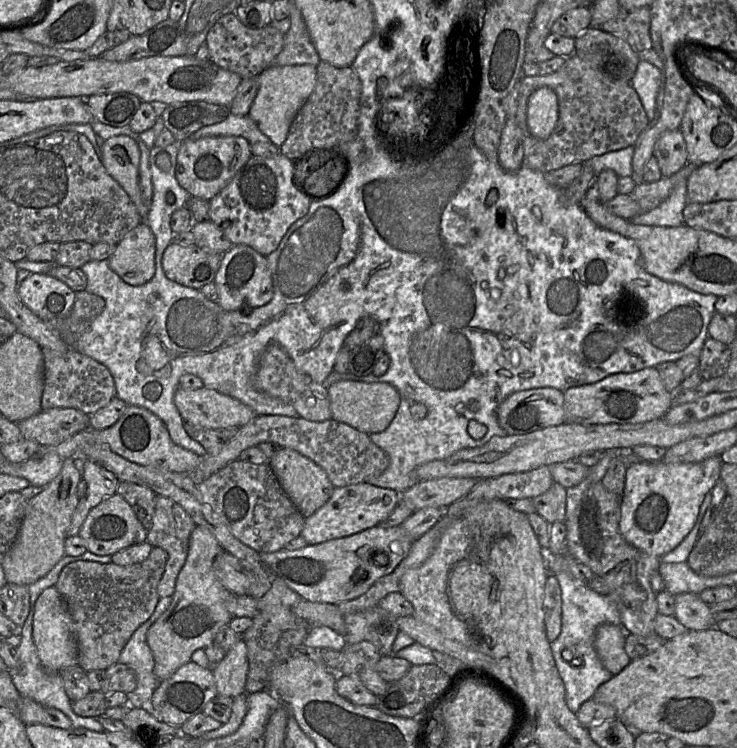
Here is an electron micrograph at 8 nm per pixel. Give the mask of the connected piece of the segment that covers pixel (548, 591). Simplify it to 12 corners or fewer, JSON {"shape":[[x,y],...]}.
{"shape":[[555,575],[546,581],[543,610],[547,639],[562,630],[562,592]]}

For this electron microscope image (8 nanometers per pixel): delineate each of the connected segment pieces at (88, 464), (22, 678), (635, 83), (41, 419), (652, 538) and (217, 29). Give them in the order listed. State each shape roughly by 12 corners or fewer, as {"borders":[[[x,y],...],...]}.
{"borders":[[[88,458],[81,475],[87,491],[66,533],[78,535],[90,510],[116,494],[120,482]],[[33,609],[10,670],[21,697],[62,711],[73,727],[105,732],[71,708],[59,672],[46,669],[33,641]],[[640,60],[631,85],[649,122],[656,110],[662,71]],[[51,408],[18,423],[24,439],[56,446],[90,428],[89,415]],[[719,455],[637,461],[619,529],[657,557],[693,529]],[[232,12],[205,43],[211,62],[246,79],[273,65],[284,34]]]}

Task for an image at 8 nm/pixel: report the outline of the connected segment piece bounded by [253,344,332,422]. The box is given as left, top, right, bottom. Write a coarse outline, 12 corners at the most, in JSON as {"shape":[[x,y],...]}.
{"shape":[[277,344],[260,355],[258,390],[303,419],[332,419],[328,389]]}

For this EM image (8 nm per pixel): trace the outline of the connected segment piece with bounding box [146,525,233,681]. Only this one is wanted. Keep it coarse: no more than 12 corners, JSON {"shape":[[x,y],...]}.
{"shape":[[196,525],[172,601],[146,634],[167,679],[233,618]]}

